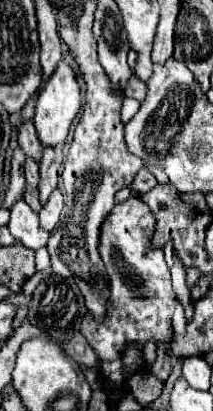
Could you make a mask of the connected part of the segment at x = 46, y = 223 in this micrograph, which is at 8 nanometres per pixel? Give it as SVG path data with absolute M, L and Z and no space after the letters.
M54 190L52 194L50 194L50 198L48 198L48 202L42 206L42 210L40 210L40 226L46 230L46 232L52 232L56 226L58 226L58 222L60 222L60 214L62 214L62 206L64 206L64 202L62 202L62 194L60 194L60 190Z

